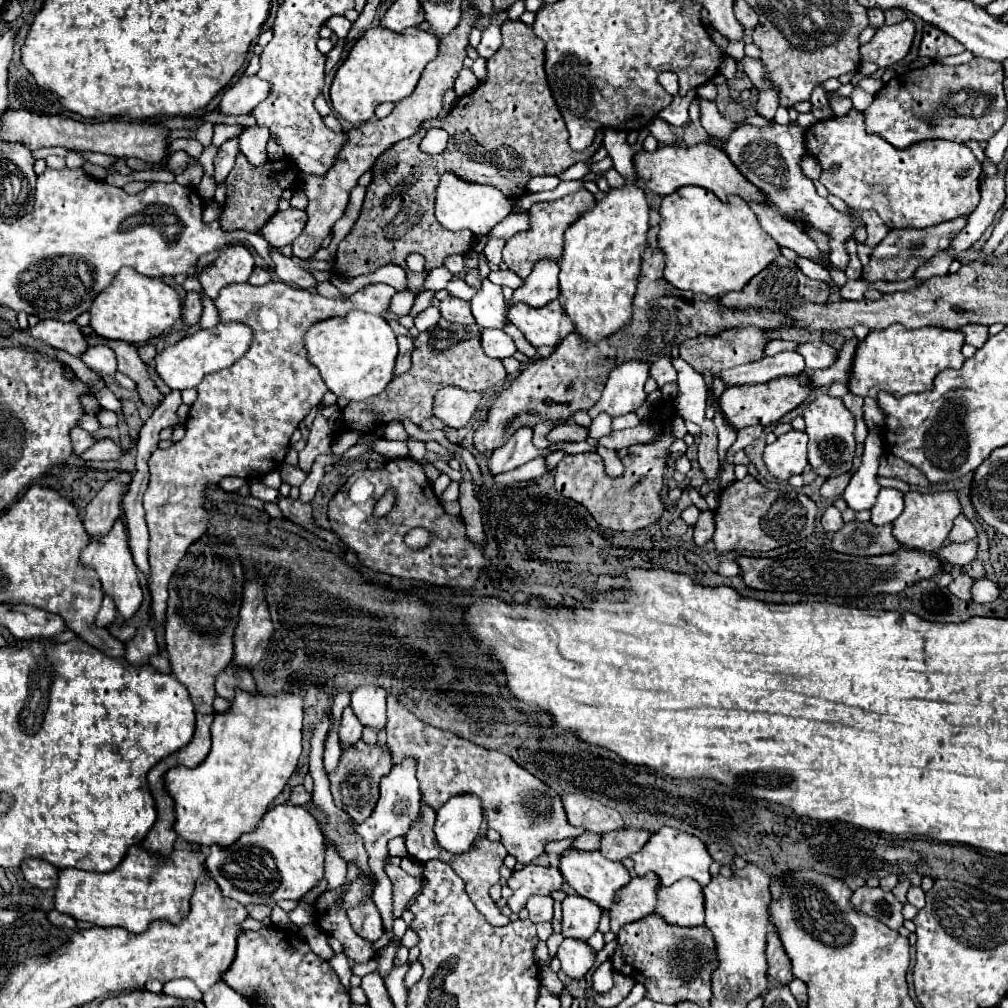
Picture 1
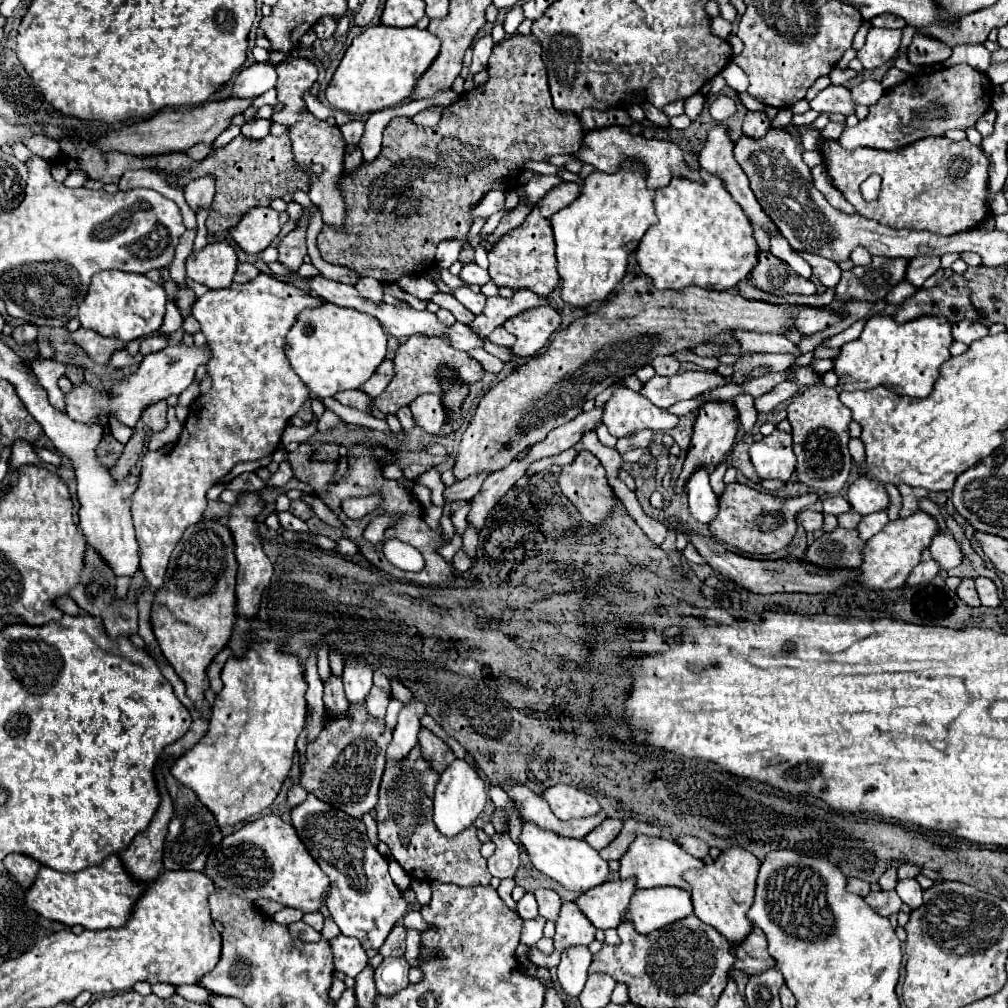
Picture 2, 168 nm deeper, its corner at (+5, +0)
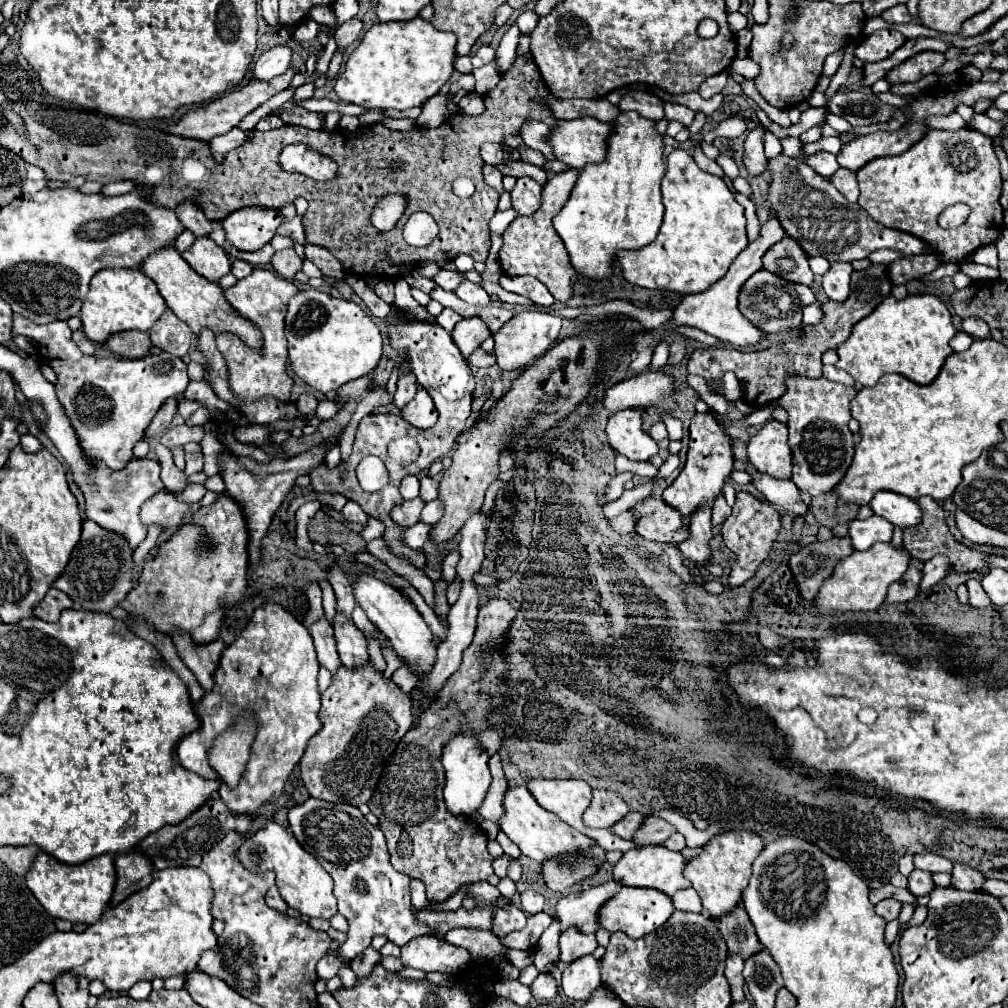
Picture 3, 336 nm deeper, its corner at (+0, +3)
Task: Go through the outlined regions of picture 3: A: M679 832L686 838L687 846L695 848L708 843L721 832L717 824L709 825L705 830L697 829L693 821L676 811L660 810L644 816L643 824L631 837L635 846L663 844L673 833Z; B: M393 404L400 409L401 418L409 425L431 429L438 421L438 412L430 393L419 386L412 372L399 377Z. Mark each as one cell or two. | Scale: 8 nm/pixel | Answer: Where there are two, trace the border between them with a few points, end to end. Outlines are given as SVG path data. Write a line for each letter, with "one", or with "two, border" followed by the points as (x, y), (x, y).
A: two, border (652, 813), (667, 820), (677, 831)
B: two, border (419, 386), (411, 399), (402, 411)

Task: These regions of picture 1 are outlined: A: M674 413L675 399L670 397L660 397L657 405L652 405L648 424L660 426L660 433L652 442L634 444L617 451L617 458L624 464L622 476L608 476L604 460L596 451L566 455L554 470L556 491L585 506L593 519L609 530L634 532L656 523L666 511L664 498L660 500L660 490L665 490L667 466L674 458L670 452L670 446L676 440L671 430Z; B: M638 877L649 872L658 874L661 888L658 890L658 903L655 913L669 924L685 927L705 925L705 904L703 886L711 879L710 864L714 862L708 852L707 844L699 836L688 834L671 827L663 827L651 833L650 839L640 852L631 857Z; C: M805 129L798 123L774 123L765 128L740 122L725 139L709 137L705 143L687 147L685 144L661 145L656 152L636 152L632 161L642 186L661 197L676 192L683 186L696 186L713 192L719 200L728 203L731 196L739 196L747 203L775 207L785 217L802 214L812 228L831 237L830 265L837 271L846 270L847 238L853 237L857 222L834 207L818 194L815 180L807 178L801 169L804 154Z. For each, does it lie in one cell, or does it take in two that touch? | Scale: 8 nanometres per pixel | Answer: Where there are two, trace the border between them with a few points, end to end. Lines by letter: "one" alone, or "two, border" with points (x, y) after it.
A: one
B: two, border (661, 886), (669, 885), (685, 876), (695, 879), (702, 886)
C: two, border (706, 142), (722, 150), (733, 165), (766, 196), (773, 206)

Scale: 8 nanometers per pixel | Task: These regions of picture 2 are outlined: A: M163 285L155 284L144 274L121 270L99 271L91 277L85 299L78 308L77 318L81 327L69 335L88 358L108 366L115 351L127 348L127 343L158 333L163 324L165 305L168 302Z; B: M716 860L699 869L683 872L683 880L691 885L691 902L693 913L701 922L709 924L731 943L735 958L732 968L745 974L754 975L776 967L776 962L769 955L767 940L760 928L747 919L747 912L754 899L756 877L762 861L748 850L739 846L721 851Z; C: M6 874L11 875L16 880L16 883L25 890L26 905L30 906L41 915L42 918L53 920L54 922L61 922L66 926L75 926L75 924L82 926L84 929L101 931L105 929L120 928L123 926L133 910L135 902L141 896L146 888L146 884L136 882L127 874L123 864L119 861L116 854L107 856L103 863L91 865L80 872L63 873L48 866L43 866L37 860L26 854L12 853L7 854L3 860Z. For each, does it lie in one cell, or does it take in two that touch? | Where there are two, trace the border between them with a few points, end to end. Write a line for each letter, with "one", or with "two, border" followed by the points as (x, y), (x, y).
A: two, border (81, 327), (96, 331), (100, 335), (121, 339), (126, 343)
B: two, border (751, 924), (743, 938), (733, 946)
C: two, border (41, 864), (35, 879), (25, 890)

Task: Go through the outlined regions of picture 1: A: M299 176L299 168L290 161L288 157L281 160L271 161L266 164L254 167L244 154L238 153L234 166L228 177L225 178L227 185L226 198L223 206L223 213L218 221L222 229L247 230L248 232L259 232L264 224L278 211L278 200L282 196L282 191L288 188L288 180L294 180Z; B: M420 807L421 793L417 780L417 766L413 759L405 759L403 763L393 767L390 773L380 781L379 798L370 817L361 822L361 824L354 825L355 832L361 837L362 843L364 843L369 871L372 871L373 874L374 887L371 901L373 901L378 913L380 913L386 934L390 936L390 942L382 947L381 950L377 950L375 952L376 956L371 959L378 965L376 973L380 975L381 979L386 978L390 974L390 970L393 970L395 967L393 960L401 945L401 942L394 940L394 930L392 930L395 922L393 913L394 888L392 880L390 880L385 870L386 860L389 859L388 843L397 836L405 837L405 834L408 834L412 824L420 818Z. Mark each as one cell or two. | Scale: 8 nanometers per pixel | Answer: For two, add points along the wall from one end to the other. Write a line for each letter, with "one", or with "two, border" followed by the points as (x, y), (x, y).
A: one
B: one

